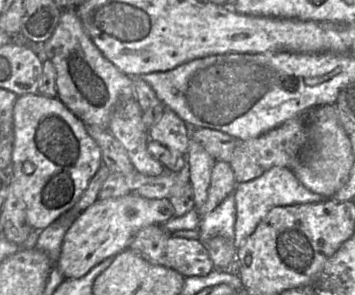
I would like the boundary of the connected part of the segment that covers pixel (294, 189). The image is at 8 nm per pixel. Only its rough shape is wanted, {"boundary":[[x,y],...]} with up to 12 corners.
{"boundary":[[274,166],[234,189],[234,245],[273,207],[325,199]]}

